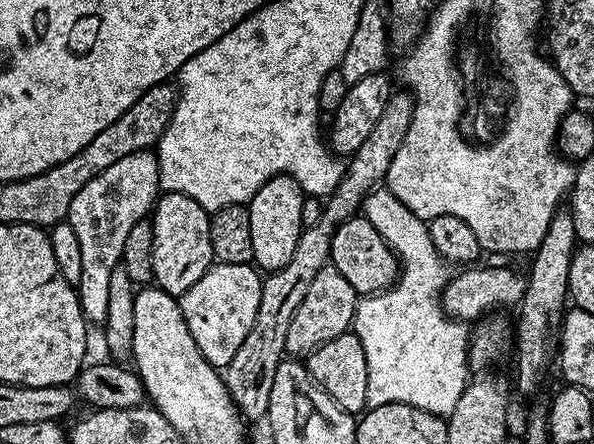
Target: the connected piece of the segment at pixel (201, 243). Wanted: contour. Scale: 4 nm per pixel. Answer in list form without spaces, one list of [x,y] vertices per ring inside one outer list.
[[[162,193],[151,213],[155,248],[153,249],[153,282],[168,294],[180,296],[195,284],[214,265],[209,231],[210,211],[204,210],[191,196]]]

